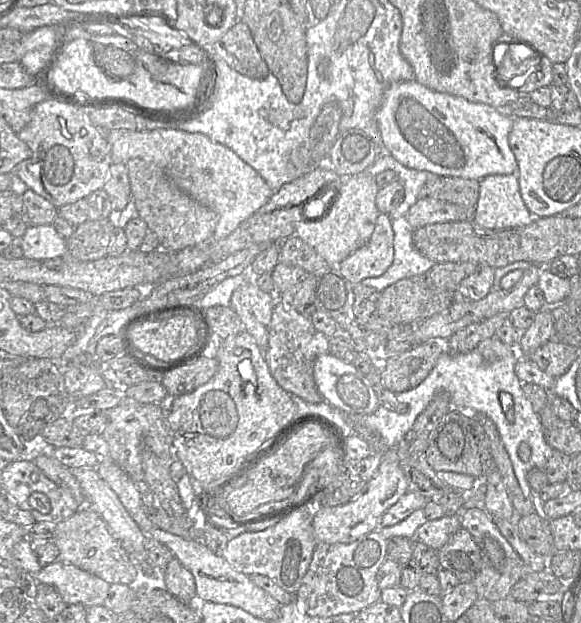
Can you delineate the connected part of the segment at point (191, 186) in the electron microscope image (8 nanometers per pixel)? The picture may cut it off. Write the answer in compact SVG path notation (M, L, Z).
M165 128L143 131L115 129L107 132L107 141L112 163L126 164L132 158L152 161L181 191L214 210L218 215L218 223L212 235L214 239L228 236L262 207L273 193L259 173L235 152L201 133Z

